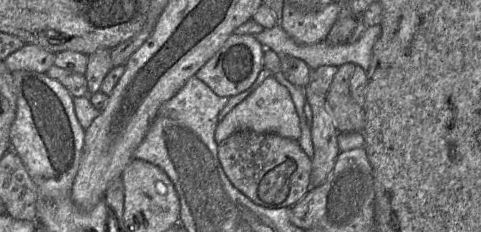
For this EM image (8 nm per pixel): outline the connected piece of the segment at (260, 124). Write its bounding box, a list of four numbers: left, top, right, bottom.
[214,76,300,144]

